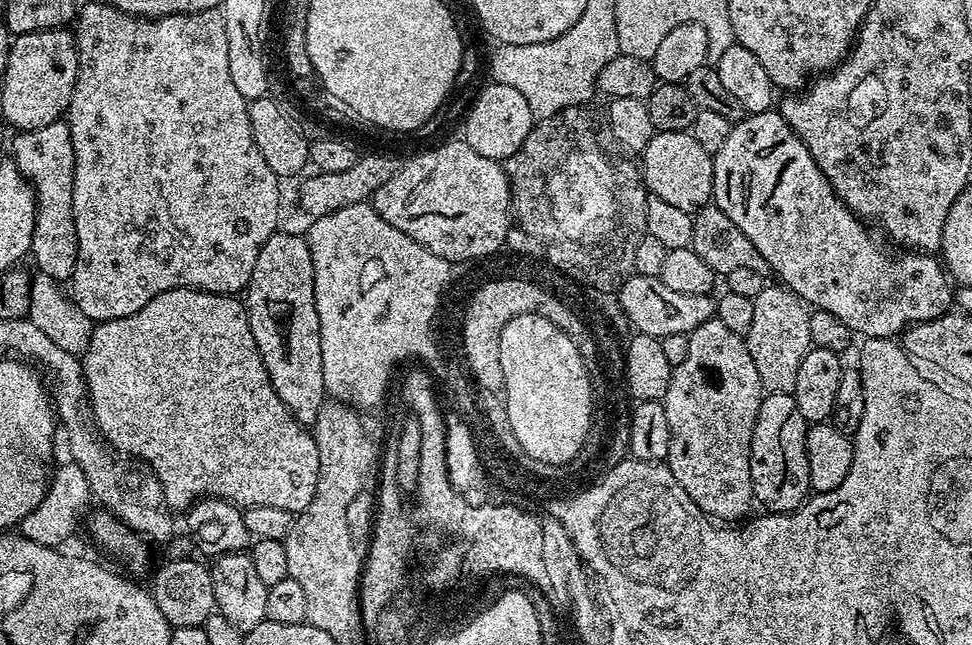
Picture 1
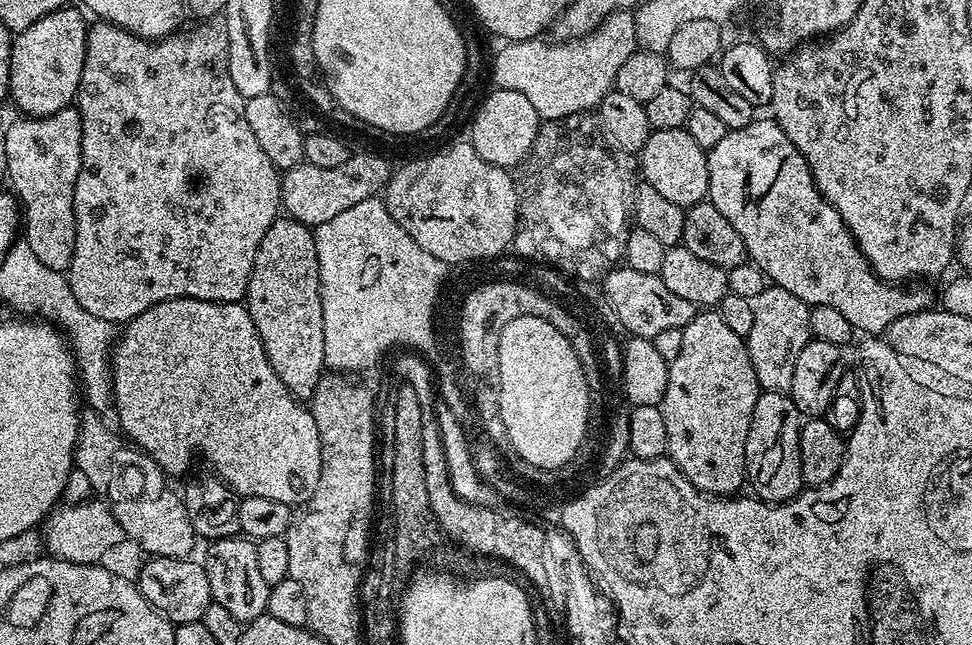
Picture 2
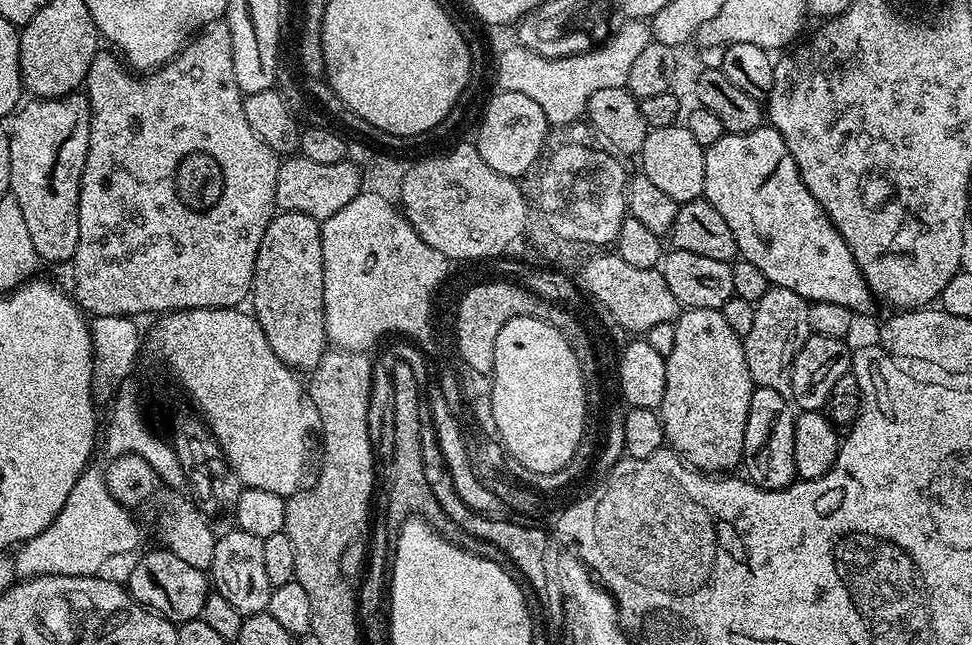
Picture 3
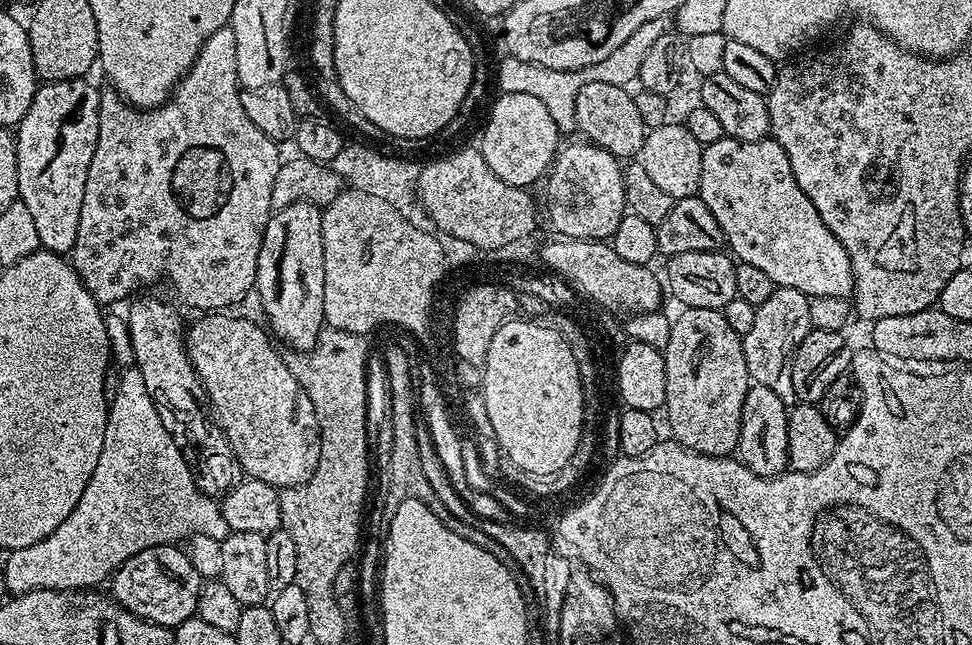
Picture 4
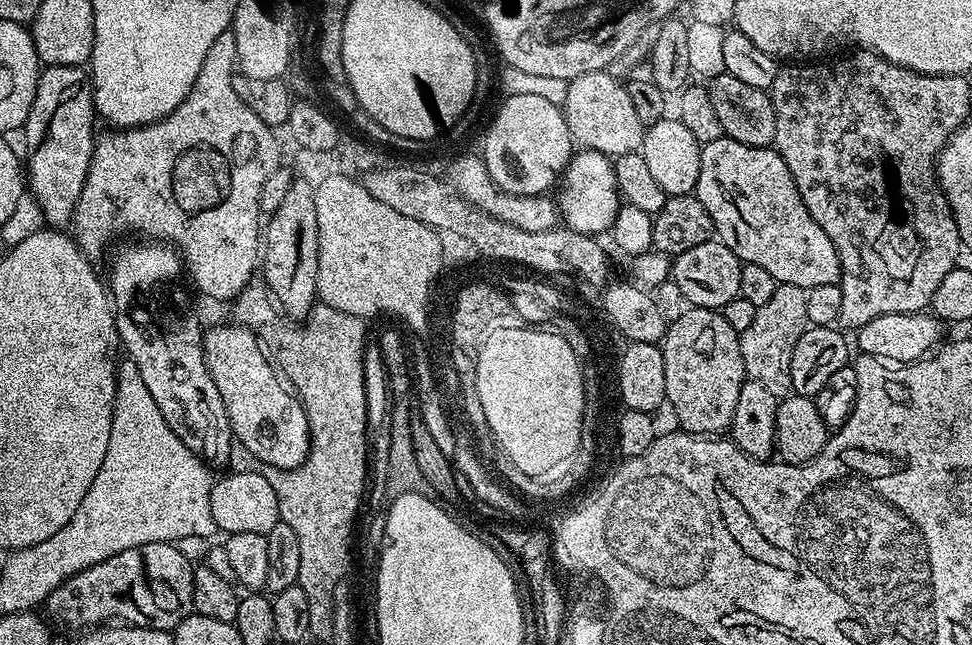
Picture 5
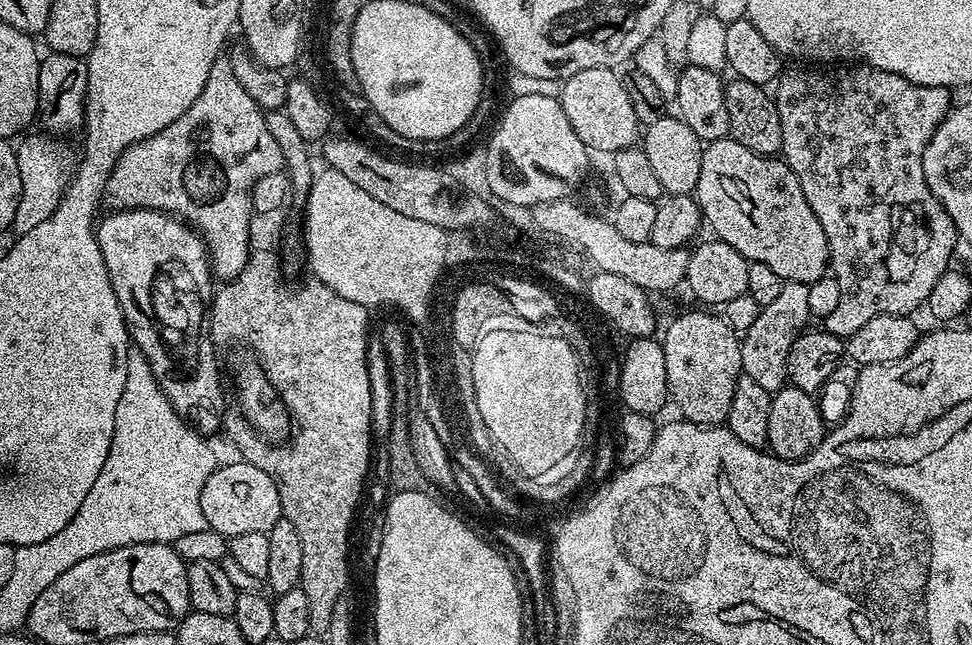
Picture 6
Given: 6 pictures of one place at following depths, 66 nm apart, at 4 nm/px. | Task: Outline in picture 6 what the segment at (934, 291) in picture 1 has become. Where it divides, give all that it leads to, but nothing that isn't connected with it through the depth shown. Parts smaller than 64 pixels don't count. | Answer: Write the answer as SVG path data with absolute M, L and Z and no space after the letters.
M731 138L713 140L705 147L704 157L702 158L702 174L698 174L698 186L694 195L696 201L700 203L700 210L707 227L709 224L716 231L713 232L715 239L734 246L734 250L738 250L738 254L745 256L749 262L766 262L766 266L770 266L770 270L774 270L774 274L778 274L785 282L793 280L806 285L814 283L829 271L830 257L826 234L822 230L822 222L818 222L818 218L814 218L814 210L810 210L810 202L806 202L806 194L802 194L802 186L798 186L798 178L794 178L790 166L784 163L783 159L754 154L754 150L746 150L746 146L742 146L738 141Z

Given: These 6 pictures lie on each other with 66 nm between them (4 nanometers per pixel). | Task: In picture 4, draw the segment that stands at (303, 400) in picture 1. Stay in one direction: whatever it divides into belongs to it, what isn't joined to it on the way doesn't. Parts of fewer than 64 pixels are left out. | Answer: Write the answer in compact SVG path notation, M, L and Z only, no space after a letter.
M295 200L290 206L277 208L268 218L262 234L262 246L258 250L255 295L260 295L271 335L281 345L289 344L293 353L309 352L318 342L326 324L323 221L323 211L305 200Z

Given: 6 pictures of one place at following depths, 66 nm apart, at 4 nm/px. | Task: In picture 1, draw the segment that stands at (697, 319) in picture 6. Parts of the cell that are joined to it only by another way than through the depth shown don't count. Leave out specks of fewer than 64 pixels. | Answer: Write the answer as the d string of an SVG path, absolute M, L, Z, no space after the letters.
M713 318L702 322L702 326L688 333L687 338L686 358L682 358L682 362L673 367L670 386L662 401L666 410L666 422L670 426L670 450L666 463L674 478L678 478L678 486L690 494L693 502L706 515L720 522L740 522L754 508L750 442L754 438L758 406L766 395L762 378L758 378L754 358L750 358L747 339L733 334L727 326L722 326L720 320Z

